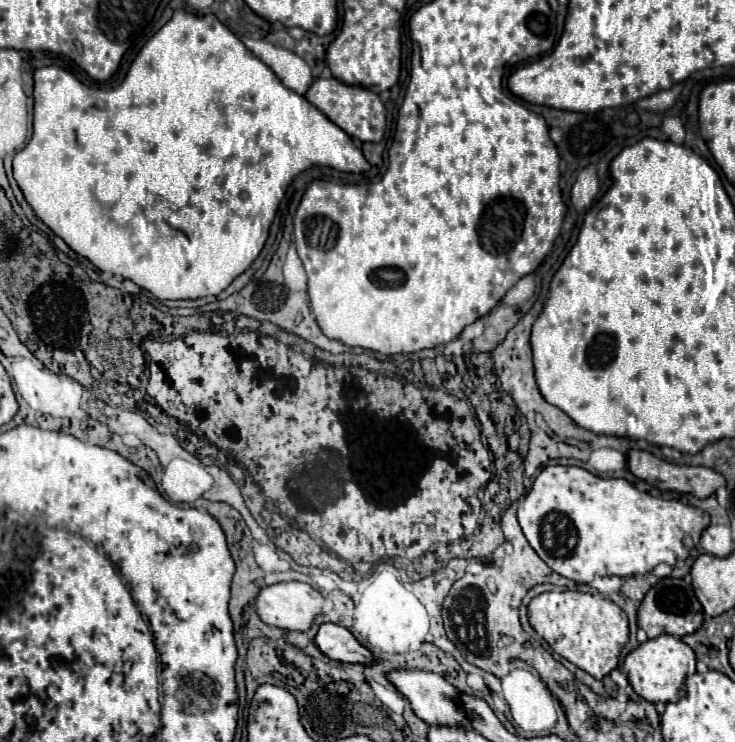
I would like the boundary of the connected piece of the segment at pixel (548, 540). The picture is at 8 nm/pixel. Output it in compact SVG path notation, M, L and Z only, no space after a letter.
M552 465L540 471L528 495L518 503L520 527L540 555L540 559L558 575L576 583L592 583L596 577L628 577L650 573L658 563L676 565L682 557L682 537L700 537L708 527L710 517L706 511L684 505L680 499L664 500L648 492L639 491L626 479L602 479L580 467Z

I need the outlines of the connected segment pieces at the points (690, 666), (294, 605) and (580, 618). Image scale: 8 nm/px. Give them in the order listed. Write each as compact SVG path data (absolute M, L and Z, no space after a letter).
M660 635L656 639L648 639L642 643L638 649L634 649L626 659L624 659L624 671L628 675L628 681L632 689L646 701L650 703L672 703L680 699L684 679L696 671L696 657L694 651L674 635Z
M286 581L260 589L256 597L258 617L272 627L308 631L320 613L322 595L306 583Z
M550 591L534 597L528 605L528 619L532 629L576 667L590 673L594 679L606 677L618 667L622 647L628 643L628 619L612 601L580 593L580 591Z

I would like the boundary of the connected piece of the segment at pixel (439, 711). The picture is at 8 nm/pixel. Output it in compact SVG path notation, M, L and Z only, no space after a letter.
M394 669L386 673L386 679L410 701L416 717L428 725L466 725L466 713L458 705L458 689L452 687L444 677L420 669Z

